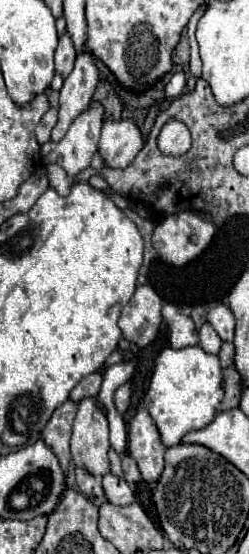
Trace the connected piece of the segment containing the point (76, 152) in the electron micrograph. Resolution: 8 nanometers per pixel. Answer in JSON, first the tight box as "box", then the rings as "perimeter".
{"box":[41,103,103,177],"perimeter":[[[95,103],[73,121],[67,135],[59,143],[49,141],[41,145],[43,161],[57,163],[65,169],[67,175],[75,177],[77,173],[89,167],[91,157],[97,151],[101,127],[103,127],[103,107]]]}

